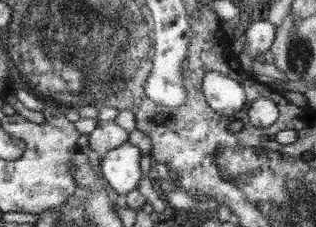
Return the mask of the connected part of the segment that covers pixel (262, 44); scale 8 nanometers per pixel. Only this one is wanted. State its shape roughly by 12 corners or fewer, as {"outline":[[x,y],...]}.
{"outline":[[266,17],[251,21],[239,60],[247,73],[252,61],[274,43],[276,26]]}

